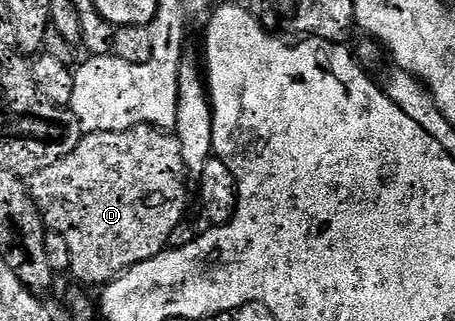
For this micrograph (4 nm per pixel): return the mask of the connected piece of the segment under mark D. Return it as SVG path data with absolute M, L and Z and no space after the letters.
M138 125L134 129L122 130L119 133L85 134L76 147L76 151L72 151L72 155L64 155L64 159L52 163L52 167L44 167L44 171L40 171L36 176L29 178L28 188L30 190L30 199L38 212L41 213L45 228L60 234L68 243L68 251L70 252L69 276L71 278L75 277L78 281L83 281L86 285L105 287L110 282L115 281L117 277L121 277L123 273L128 272L132 267L136 267L156 255L166 252L173 231L176 230L179 224L185 222L188 217L186 215L186 204L192 201L192 185L191 182L190 185L186 182L186 173L188 173L188 167L184 163L180 143L173 132L163 131L154 128L152 125Z

